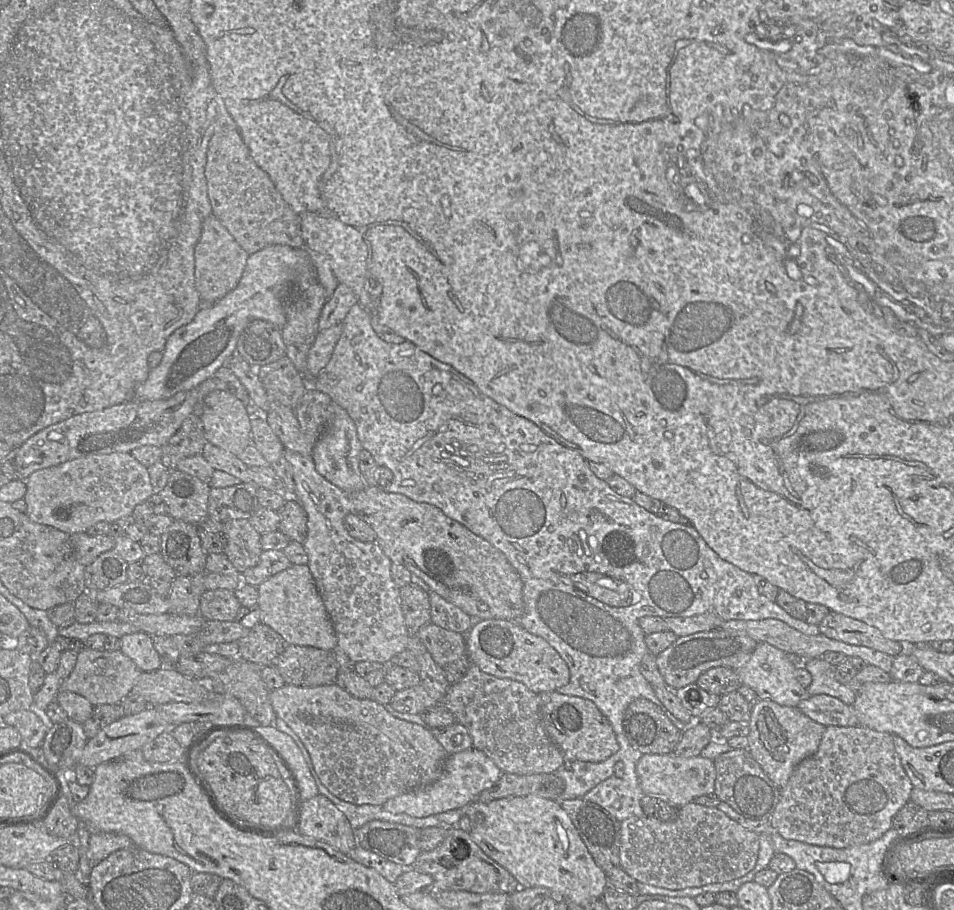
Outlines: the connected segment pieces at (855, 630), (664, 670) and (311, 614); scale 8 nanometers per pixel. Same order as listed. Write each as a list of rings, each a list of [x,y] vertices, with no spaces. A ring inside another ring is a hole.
[[[829,611],[818,626],[820,634],[828,638],[869,647],[892,657],[906,650],[904,644],[886,638],[877,628],[834,611]]]
[[[716,628],[678,637],[667,649],[655,656],[656,664],[667,686],[677,690],[696,683],[699,676],[711,668],[723,666],[737,670],[749,661],[757,644],[749,636]]]
[[[292,564],[271,576],[258,587],[261,622],[284,639],[287,645],[311,646],[332,651],[338,646],[337,635],[307,564]]]

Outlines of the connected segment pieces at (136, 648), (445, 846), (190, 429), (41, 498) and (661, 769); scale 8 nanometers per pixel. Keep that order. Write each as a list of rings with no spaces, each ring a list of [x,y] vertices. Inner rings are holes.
[[[135,632],[120,638],[120,651],[128,656],[142,672],[152,672],[162,667],[160,655],[154,648],[152,637]]]
[[[447,827],[447,836],[439,846],[432,851],[421,852],[411,867],[404,868],[431,875],[435,883],[435,893],[463,890],[474,893],[511,894],[519,888],[511,873],[487,856],[469,833],[454,827]]]
[[[192,413],[183,421],[179,430],[161,447],[161,462],[169,470],[174,470],[180,460],[202,454],[207,442],[201,417]]]
[[[114,452],[73,459],[57,466],[32,473],[26,479],[27,491],[25,514],[35,523],[54,527],[69,535],[86,533],[99,522],[113,523],[132,516],[137,505],[147,502],[154,494],[148,468],[136,460],[131,453]]]
[[[645,754],[636,765],[636,773],[645,795],[655,796],[678,808],[702,795],[714,793],[716,770],[714,761],[702,756],[691,758],[669,754]]]

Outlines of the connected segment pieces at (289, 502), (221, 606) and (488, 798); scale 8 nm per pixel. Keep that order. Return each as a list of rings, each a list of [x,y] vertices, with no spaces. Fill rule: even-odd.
[[[288,497],[277,512],[280,517],[278,530],[285,534],[291,542],[303,544],[307,537],[308,517],[302,505],[295,498]]]
[[[209,590],[201,596],[199,615],[206,621],[234,621],[241,607],[235,591]]]
[[[502,773],[500,779],[492,787],[482,791],[476,801],[489,803],[502,798],[535,795],[559,802],[564,788],[563,779],[554,773],[531,775]]]

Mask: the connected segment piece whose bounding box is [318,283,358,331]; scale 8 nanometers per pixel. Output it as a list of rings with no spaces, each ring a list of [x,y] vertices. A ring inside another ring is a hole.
[[[338,283],[333,295],[322,308],[318,319],[318,330],[325,330],[341,323],[355,304],[358,304],[358,298],[354,292],[347,285]]]

